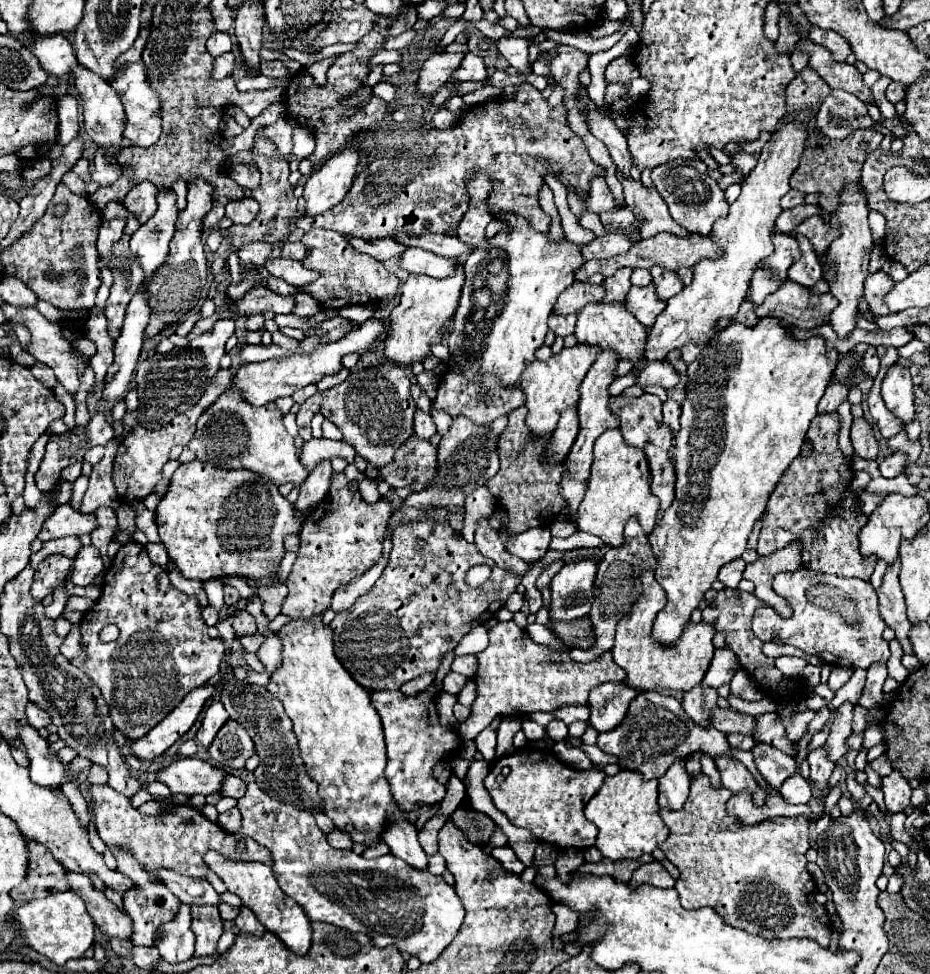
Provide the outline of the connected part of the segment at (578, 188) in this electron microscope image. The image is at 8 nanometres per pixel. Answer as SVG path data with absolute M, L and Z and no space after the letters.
M522 83L516 85L516 91L512 95L506 95L506 99L502 101L488 101L484 105L468 107L468 111L454 127L442 131L434 127L424 129L418 137L418 143L412 149L408 149L404 155L398 155L394 159L378 159L370 163L362 173L358 173L352 183L352 189L348 191L340 207L334 207L332 211L326 211L324 215L316 217L304 215L302 219L296 221L296 225L304 231L310 231L310 227L312 229L322 227L360 239L382 239L382 237L394 237L398 233L424 235L426 231L456 235L458 225L470 207L470 195L466 189L468 175L480 171L486 173L492 183L492 191L486 199L492 217L498 217L502 213L512 213L524 217L540 233L548 231L552 223L552 217L544 213L538 203L538 193L540 187L544 185L544 175L548 171L562 185L572 187L580 199L584 199L590 193L590 181L594 177L606 175L606 171L590 159L584 141L570 129L568 109L562 103L550 107L536 87L532 87L530 83Z

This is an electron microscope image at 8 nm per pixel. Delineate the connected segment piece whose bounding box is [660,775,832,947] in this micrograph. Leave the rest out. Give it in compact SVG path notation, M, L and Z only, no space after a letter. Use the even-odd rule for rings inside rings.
M700 775L700 779L692 779L692 787L690 787L690 797L688 797L688 803L684 805L682 811L660 811L660 817L662 821L668 825L670 829L670 835L664 843L660 843L660 849L666 853L666 859L672 861L678 871L680 871L680 877L674 885L674 889L678 891L680 895L680 903L684 909L700 909L700 907L712 907L716 911L720 911L720 915L724 915L726 923L732 925L732 927L740 927L748 933L754 933L754 935L760 935L760 937L806 937L806 939L814 939L814 941L820 941L822 947L828 947L830 943L830 931L832 931L832 925L830 925L830 917L824 909L824 905L818 905L816 903L816 883L814 879L810 877L810 873L806 871L806 857L804 853L808 851L808 819L806 817L776 817L776 819L770 819L770 821L762 821L762 823L756 823L756 825L738 825L736 819L732 819L728 813L724 813L724 807L726 807L726 801L732 797L732 793L728 789L720 789L720 791L714 791L710 787L710 781L706 775Z

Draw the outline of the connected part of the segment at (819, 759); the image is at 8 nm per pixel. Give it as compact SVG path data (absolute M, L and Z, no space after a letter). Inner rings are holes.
M818 747L818 749L812 749L808 753L808 765L810 765L810 781L816 785L818 791L822 793L828 793L828 777L832 773L832 769L836 767L834 761L830 761L830 755L824 747Z

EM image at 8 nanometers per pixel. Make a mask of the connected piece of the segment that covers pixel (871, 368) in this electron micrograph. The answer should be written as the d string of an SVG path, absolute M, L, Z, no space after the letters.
M868 349L866 351L866 355L862 357L862 361L860 361L860 367L868 373L868 375L872 375L872 377L876 377L876 373L878 373L878 367L880 367L880 359L878 359L878 355L876 355L876 349Z

